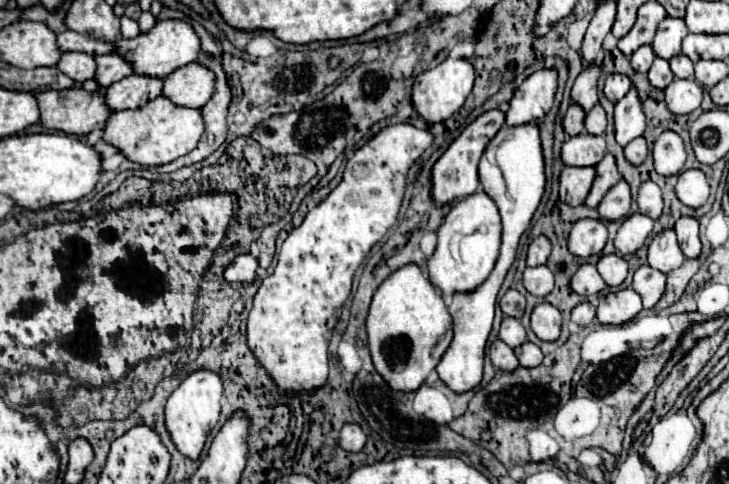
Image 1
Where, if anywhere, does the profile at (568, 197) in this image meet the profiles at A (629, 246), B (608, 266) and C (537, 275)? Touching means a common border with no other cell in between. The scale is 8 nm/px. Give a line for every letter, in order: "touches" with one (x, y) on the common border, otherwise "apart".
A: apart
B: apart
C: apart

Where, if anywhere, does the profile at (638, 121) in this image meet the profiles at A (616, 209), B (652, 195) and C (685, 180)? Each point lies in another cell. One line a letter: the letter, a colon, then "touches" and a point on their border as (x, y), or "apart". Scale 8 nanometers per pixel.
A: apart
B: apart
C: apart

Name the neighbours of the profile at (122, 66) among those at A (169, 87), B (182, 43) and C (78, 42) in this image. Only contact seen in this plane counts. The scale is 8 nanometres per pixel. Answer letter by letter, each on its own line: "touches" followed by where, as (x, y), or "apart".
A: apart
B: touches (126, 61)
C: touches (102, 54)

